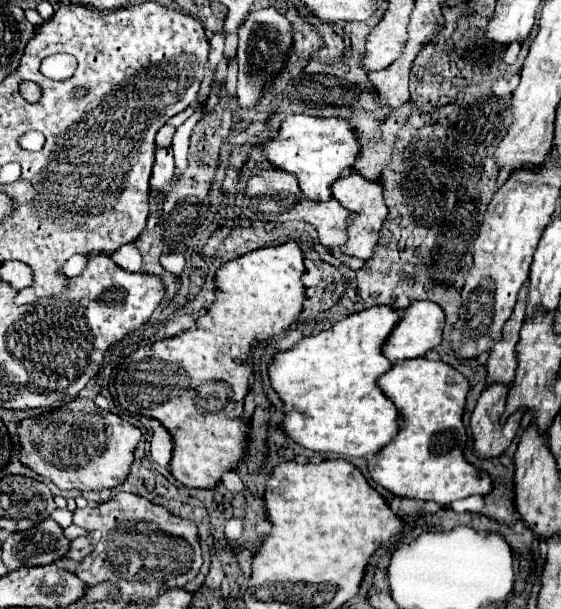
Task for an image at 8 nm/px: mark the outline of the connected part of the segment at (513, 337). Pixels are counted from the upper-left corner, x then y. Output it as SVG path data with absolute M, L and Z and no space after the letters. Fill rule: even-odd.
M527 283L523 285L519 293L519 303L515 305L509 321L505 323L503 329L503 339L497 341L489 353L487 361L487 385L493 383L503 383L511 385L515 377L515 367L517 367L517 357L515 357L515 345L519 341L519 331L525 319L525 301L527 301Z

